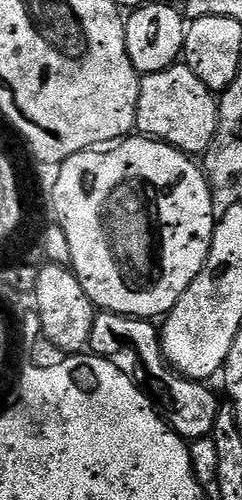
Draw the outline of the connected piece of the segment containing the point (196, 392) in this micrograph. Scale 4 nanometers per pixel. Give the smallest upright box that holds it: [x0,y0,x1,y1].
[88,313,218,440]

